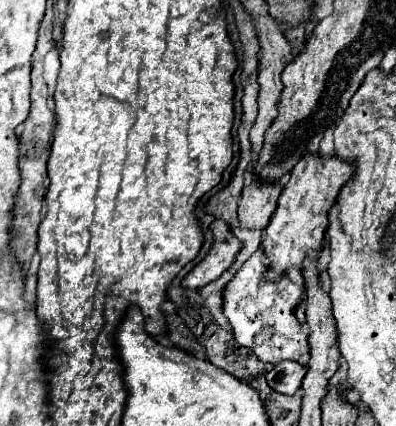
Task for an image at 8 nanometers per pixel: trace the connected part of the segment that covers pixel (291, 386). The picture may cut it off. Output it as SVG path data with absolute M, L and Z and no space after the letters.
M283 360L279 364L275 364L269 372L267 372L267 384L279 392L279 394L295 394L301 388L301 380L305 376L307 368L301 366L299 362L293 360Z

